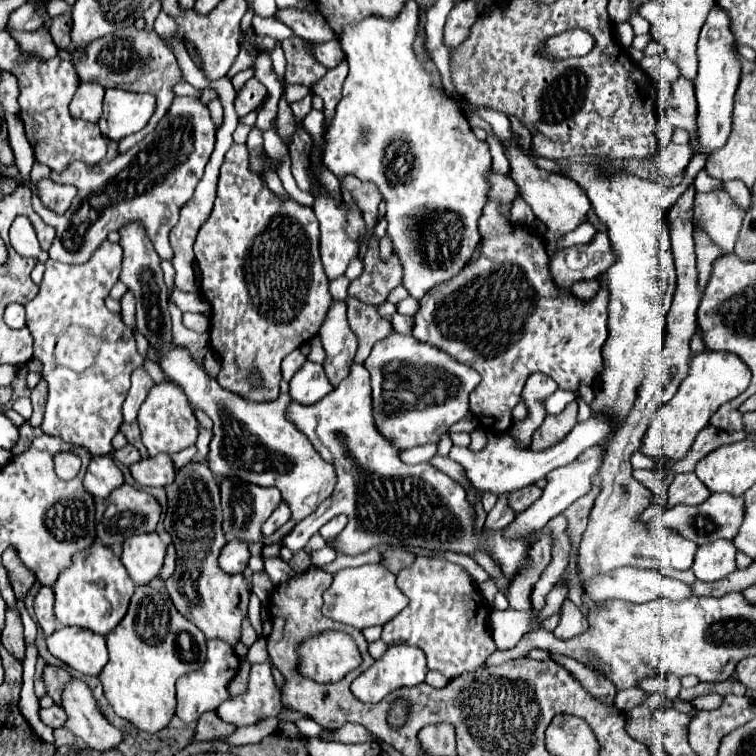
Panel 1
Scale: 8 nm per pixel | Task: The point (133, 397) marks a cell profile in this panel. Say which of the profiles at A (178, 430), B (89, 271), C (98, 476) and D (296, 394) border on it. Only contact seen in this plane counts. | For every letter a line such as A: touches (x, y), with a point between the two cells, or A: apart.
A: touches (142, 402)
B: touches (128, 391)
C: apart
D: apart

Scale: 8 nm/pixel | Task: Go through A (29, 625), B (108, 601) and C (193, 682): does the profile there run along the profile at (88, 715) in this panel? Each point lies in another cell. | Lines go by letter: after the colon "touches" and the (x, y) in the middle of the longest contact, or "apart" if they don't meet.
A: apart
B: apart
C: apart

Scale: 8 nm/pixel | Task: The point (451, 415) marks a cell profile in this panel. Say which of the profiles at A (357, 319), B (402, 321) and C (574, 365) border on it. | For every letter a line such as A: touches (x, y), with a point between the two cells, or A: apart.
A: touches (374, 345)
B: touches (402, 333)
C: touches (456, 360)

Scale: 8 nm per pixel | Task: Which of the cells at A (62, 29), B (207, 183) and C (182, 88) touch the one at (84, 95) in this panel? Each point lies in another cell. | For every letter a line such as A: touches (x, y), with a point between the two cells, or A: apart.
A: apart
B: apart
C: apart

